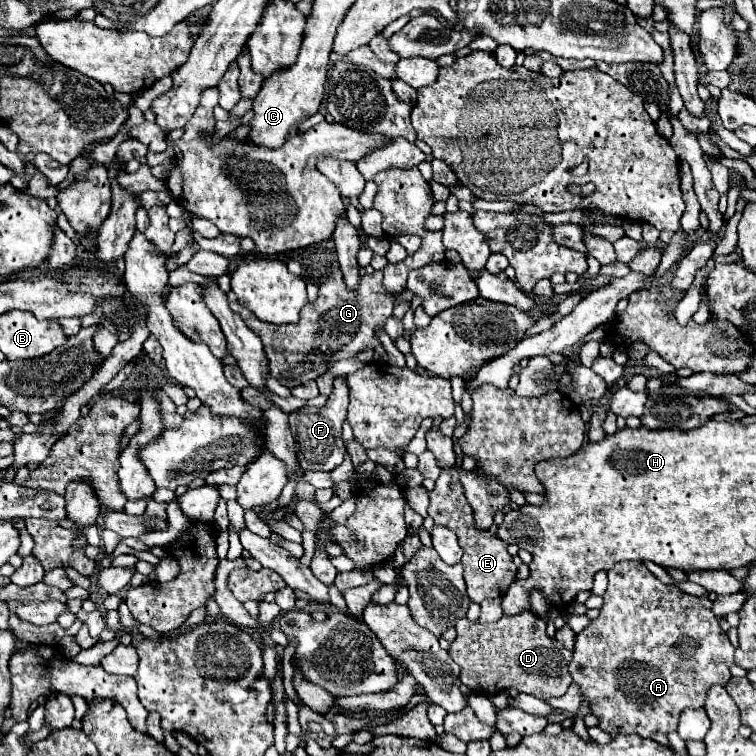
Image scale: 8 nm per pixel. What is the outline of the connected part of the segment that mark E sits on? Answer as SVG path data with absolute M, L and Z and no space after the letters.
M459 469L441 471L439 479L435 481L435 489L429 493L429 515L435 519L437 525L445 525L453 529L459 537L459 545L463 547L463 567L465 567L465 581L467 581L467 595L471 601L481 603L483 599L495 599L505 595L505 589L515 581L515 563L507 551L507 543L499 537L491 535L491 531L479 531L473 523L473 509L465 499L463 485L459 483Z

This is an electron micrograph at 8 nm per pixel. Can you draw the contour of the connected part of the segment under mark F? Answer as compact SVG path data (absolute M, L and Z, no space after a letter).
M345 375L333 377L333 391L329 395L329 401L323 407L303 407L289 415L289 425L295 437L295 449L299 465L305 471L331 471L337 465L343 463L345 457L345 443L341 439L341 425L347 417L347 405L349 405L349 385L345 381Z

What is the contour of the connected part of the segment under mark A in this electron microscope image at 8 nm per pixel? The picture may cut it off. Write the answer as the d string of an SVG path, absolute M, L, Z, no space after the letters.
M619 561L617 565L613 565L613 569L607 571L607 575L609 575L609 587L603 595L605 603L601 607L601 615L595 621L591 621L591 625L585 631L581 631L577 635L575 649L573 649L573 661L569 665L569 673L571 673L573 681L581 685L583 699L591 703L591 713L599 717L599 729L603 729L607 733L637 733L641 737L651 737L653 733L665 733L667 735L667 733L677 729L677 721L679 721L679 715L681 715L683 709L703 707L707 689L711 685L725 685L731 679L729 667L733 665L733 651L735 649L729 643L727 633L719 627L719 619L711 611L711 601L707 597L695 597L695 595L689 595L689 593L681 591L677 585L661 583L641 561Z

